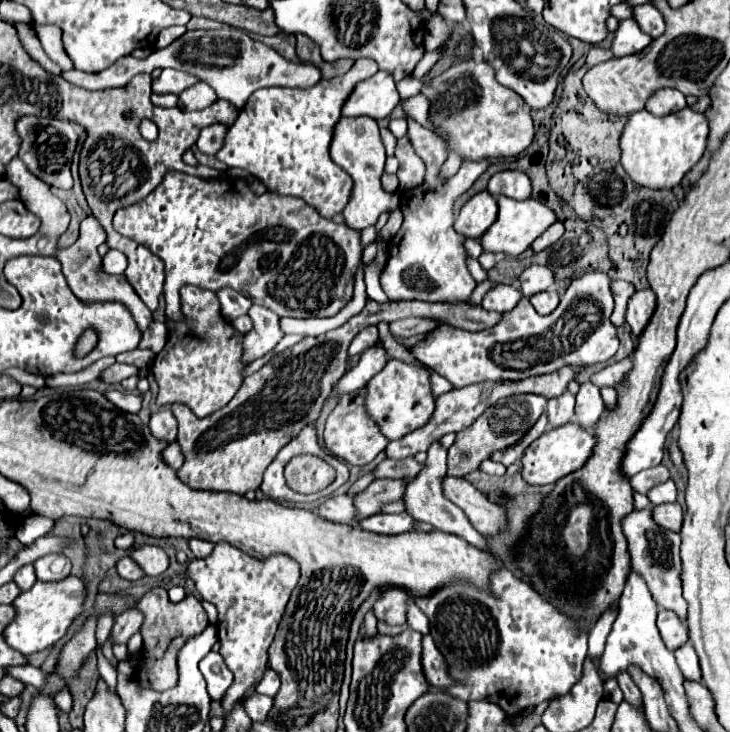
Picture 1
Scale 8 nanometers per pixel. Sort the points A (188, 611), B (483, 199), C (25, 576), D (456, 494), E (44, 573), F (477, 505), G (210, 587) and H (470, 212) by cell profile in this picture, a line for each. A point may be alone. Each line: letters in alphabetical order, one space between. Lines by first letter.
A
B H
C
D F
E
G

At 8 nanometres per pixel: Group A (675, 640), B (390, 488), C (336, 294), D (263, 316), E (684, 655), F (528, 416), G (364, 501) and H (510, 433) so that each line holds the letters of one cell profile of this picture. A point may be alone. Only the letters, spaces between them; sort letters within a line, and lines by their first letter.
A
B G
C
D
E
F H

